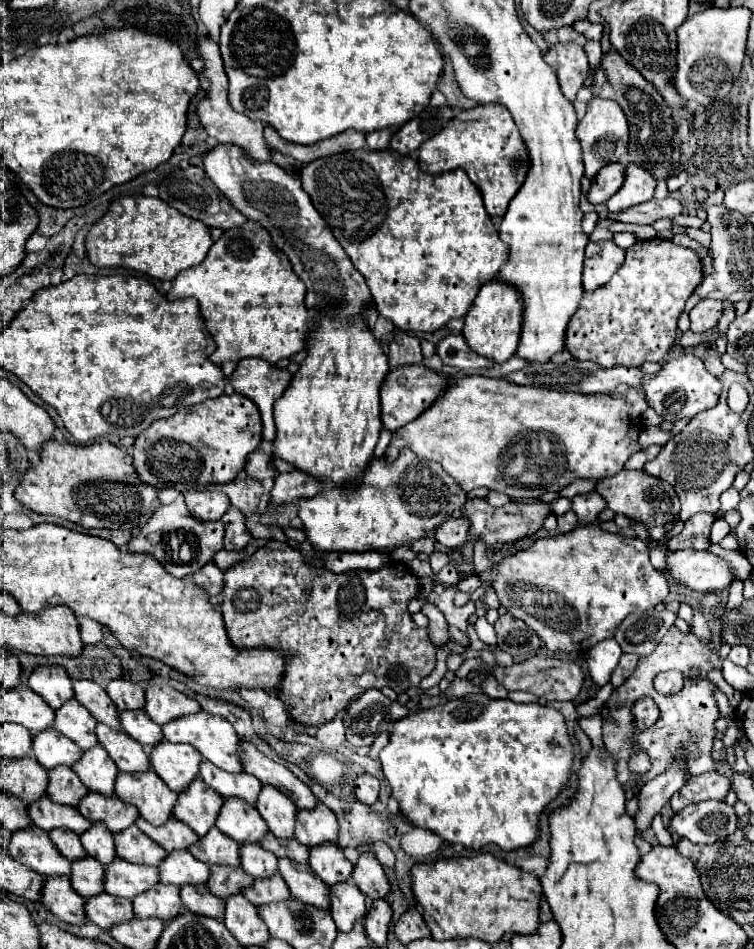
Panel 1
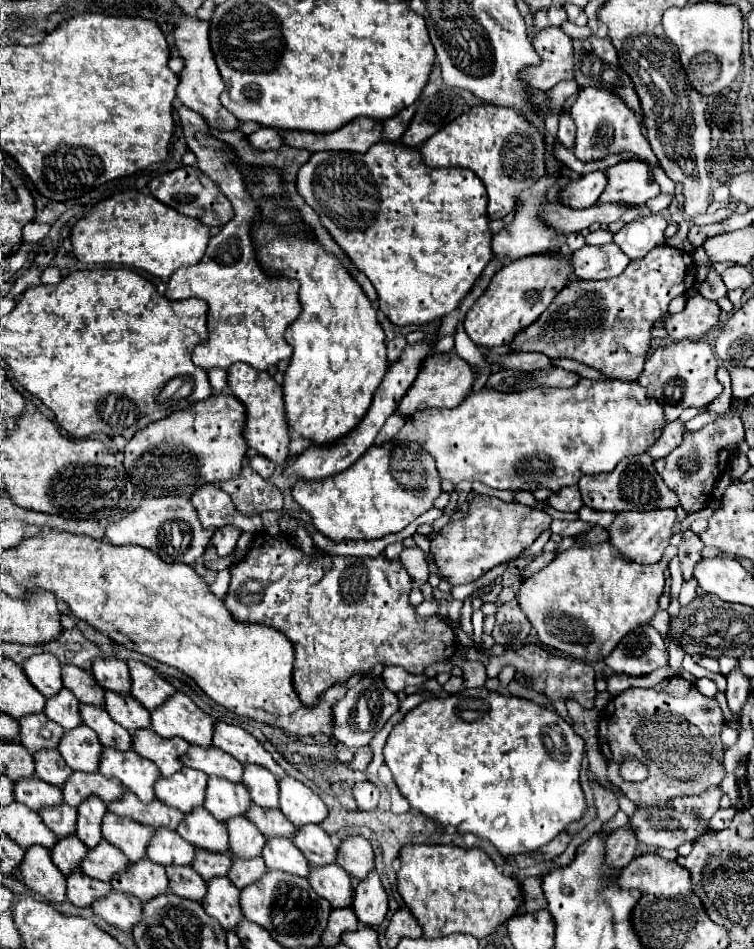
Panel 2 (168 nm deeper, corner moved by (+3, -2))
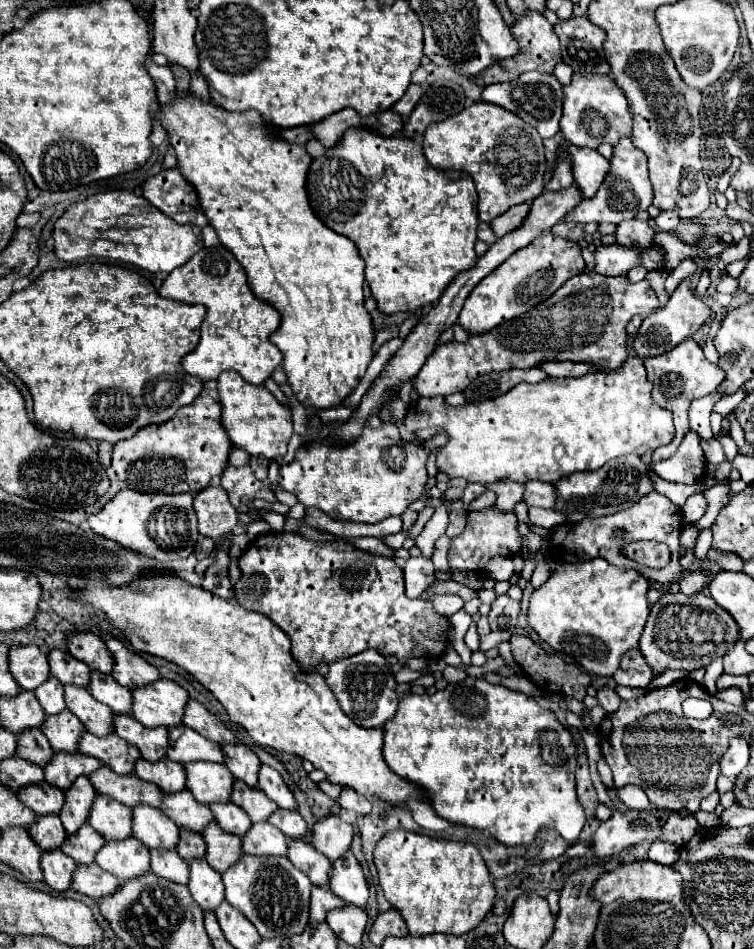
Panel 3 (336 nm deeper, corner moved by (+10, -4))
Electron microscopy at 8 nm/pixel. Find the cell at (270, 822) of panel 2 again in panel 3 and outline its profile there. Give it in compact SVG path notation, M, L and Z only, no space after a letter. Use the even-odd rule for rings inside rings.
M235 781L235 793L231 795L231 801L239 805L253 823L267 821L277 807L275 803L271 803L271 799L267 799L267 795L263 795L261 789L251 789L245 783L237 783L237 781Z

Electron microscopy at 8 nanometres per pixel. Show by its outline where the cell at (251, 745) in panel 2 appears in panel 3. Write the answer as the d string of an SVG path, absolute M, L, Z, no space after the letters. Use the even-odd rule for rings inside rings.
M189 701L187 703L187 715L183 717L183 723L187 727L191 727L193 731L197 731L199 735L203 735L205 739L225 745L225 743L237 743L237 737L233 735L233 731L229 731L227 727L223 727L221 721L217 721L201 703L197 701Z

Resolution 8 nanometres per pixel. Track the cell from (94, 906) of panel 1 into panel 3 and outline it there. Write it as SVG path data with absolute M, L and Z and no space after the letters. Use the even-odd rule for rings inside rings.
M61 851L43 853L41 867L43 867L45 883L53 891L63 893L63 891L71 889L71 879L73 879L73 873L75 873L75 867L77 867L77 863L71 857L63 855Z

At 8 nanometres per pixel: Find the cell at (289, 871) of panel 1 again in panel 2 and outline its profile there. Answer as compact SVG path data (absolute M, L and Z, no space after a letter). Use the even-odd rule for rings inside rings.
M272 837L262 849L262 859L268 869L280 869L292 875L308 877L308 861L302 857L302 851L292 841L280 841L282 837Z

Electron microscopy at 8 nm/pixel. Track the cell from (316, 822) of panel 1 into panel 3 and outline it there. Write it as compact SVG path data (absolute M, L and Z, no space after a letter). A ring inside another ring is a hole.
M261 765L261 771L259 771L259 789L271 801L275 801L281 809L297 811L297 799L295 799L293 791L283 783L281 775L275 769L271 769L269 765Z

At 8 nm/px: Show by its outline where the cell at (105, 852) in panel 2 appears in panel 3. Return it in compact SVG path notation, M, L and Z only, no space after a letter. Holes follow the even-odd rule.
M83 825L83 831L79 831L79 835L69 835L67 843L63 843L61 851L69 857L73 857L79 865L91 865L95 863L95 855L99 853L99 849L103 847L105 839L89 825Z

